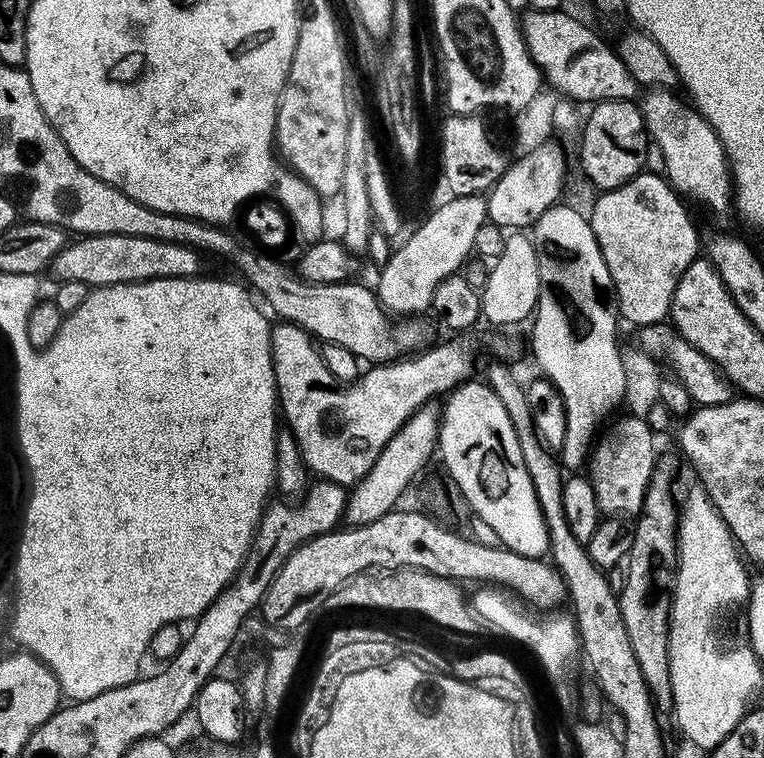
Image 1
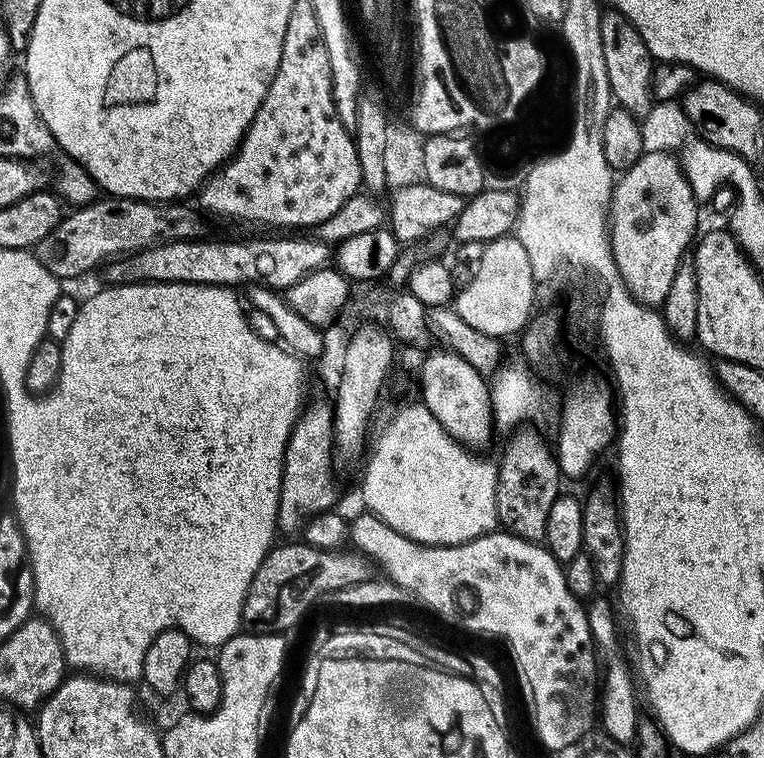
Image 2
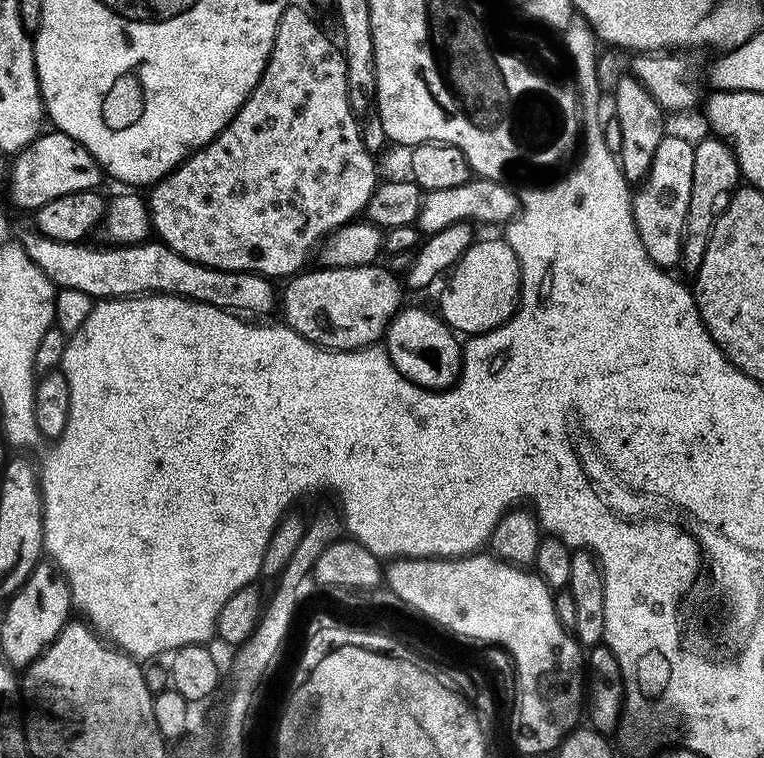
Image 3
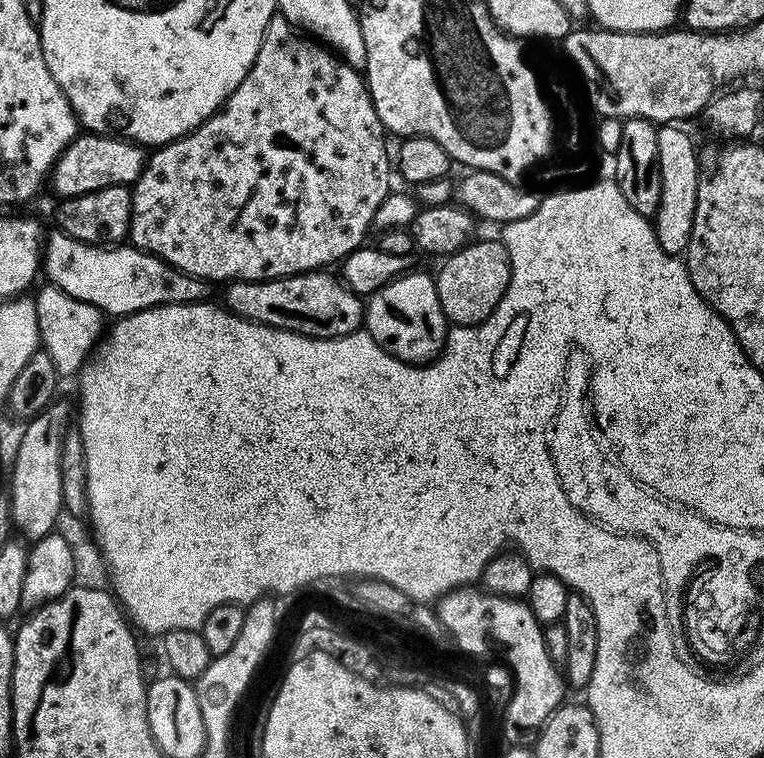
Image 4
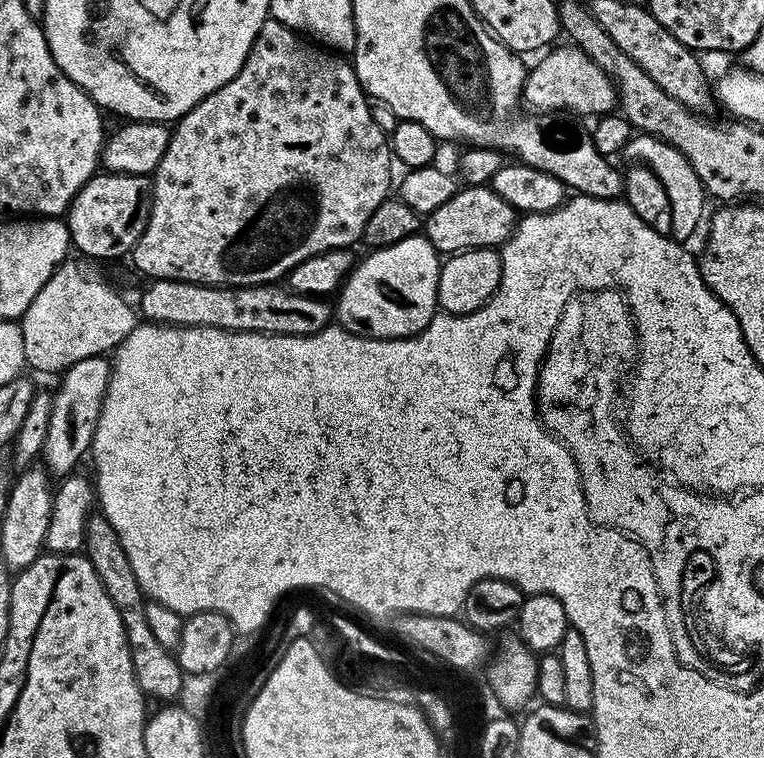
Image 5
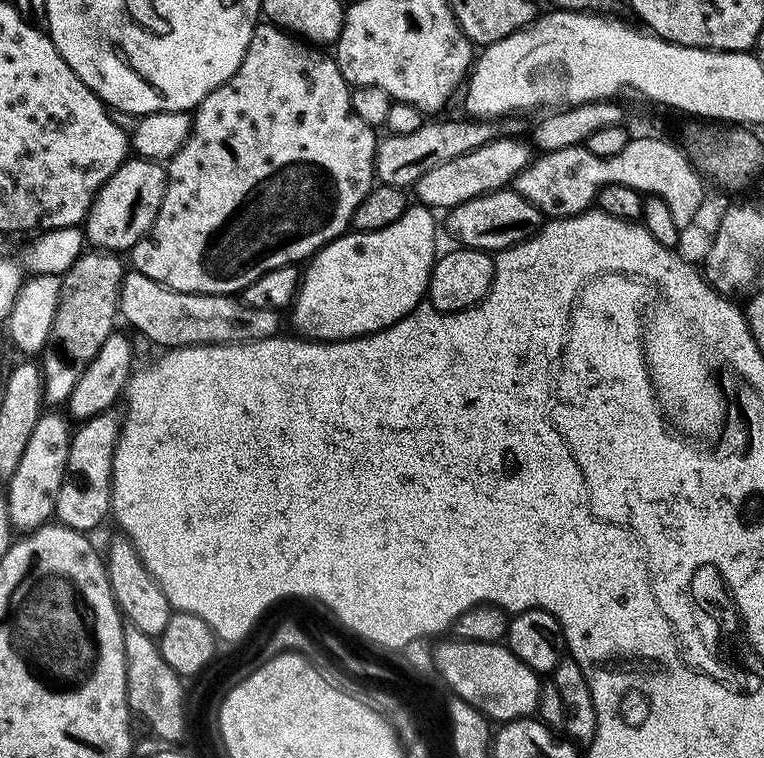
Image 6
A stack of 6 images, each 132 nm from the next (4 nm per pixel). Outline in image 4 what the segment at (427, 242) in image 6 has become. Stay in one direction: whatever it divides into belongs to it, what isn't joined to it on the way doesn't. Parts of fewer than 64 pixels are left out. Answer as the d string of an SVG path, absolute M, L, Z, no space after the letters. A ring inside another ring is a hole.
M415 270L405 272L367 297L362 324L382 351L407 364L435 360L444 348L450 327L436 293L435 279Z

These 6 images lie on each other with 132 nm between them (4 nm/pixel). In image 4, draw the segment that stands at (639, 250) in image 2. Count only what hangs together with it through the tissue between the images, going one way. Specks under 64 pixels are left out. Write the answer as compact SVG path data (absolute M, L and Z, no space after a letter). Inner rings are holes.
M664 126L658 131L658 162L662 174L662 198L654 217L658 246L666 254L679 257L687 253L690 230L694 226L694 210L702 175L701 161L696 161L696 148L680 126Z

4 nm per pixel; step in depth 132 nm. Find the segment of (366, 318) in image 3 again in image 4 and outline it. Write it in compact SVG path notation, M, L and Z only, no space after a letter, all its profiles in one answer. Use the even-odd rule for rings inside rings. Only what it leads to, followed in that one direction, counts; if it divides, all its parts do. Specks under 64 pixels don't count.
M328 270L300 272L277 280L233 280L224 292L223 307L245 320L329 340L357 331L364 318L365 301L344 286L343 279L331 276Z

